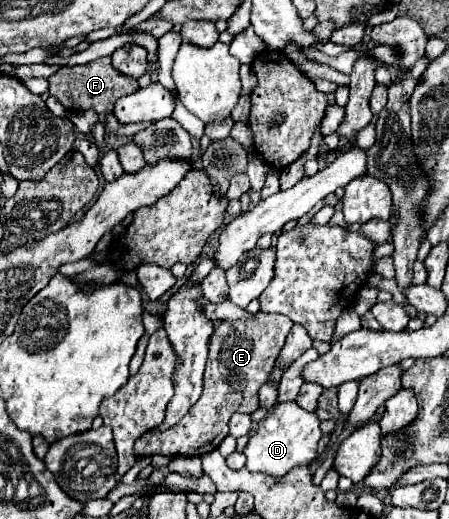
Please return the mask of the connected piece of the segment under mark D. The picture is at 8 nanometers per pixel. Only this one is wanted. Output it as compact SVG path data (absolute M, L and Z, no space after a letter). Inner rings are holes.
M295 402L277 404L259 422L257 432L249 438L249 444L243 452L247 456L245 468L249 472L263 472L269 476L281 476L281 474L287 474L293 466L299 466L299 464L309 466L317 454L319 438L321 438L321 428L319 428L317 414L309 414L301 406L297 406Z

